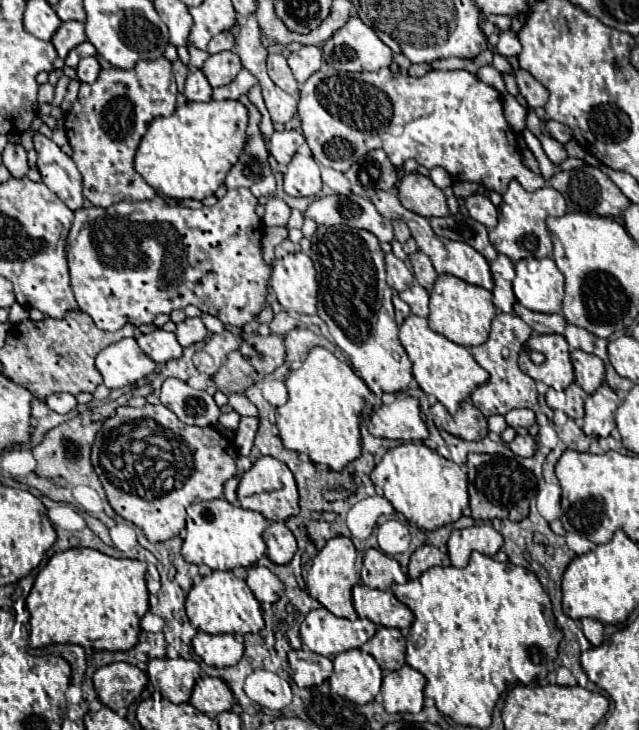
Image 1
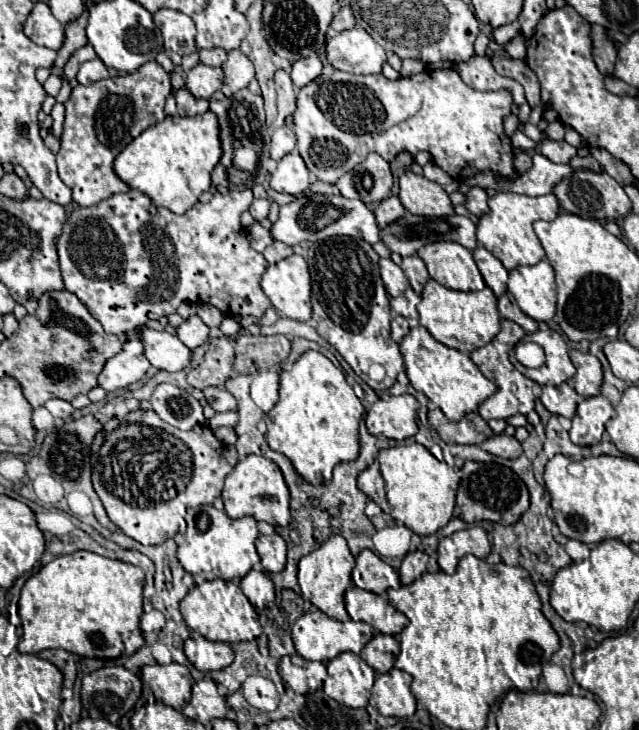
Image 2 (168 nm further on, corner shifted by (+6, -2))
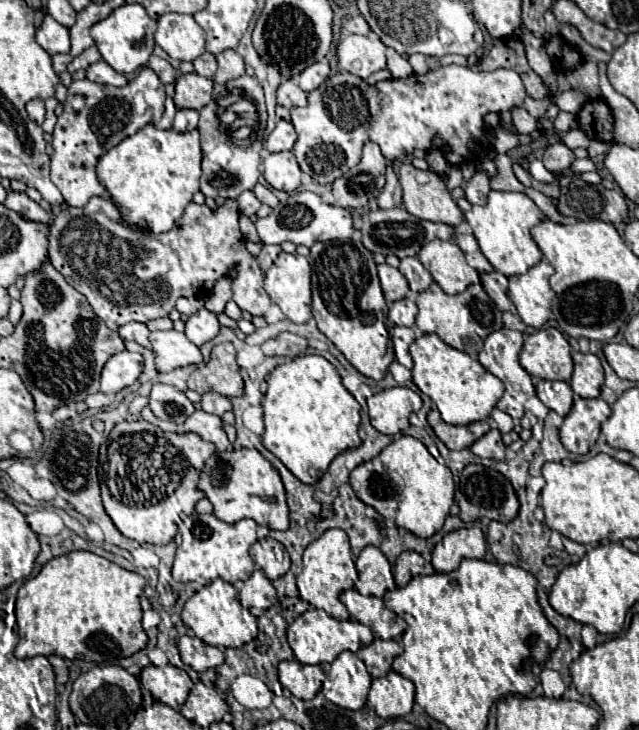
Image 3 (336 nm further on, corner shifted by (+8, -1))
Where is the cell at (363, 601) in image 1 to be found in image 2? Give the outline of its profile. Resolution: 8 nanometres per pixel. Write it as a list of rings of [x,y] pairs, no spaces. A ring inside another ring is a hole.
[[[350,588],[344,594],[344,604],[352,620],[366,622],[382,634],[398,636],[402,628],[408,626],[408,618],[404,618],[404,614],[398,612],[386,598],[374,592]]]

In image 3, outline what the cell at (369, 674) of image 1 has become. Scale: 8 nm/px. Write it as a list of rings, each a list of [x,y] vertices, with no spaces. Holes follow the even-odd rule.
[[[340,653],[326,671],[328,681],[324,681],[322,693],[328,701],[336,703],[342,709],[358,711],[364,707],[368,689],[370,689],[370,673],[366,665],[352,653]]]

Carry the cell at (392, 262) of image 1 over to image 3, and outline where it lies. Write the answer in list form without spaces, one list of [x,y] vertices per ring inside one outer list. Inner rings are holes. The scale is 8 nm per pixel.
[[[382,263],[382,265],[378,265],[378,275],[380,275],[382,291],[384,291],[384,297],[386,297],[388,303],[398,301],[398,299],[402,299],[410,293],[406,277],[396,267],[390,267],[388,263]]]

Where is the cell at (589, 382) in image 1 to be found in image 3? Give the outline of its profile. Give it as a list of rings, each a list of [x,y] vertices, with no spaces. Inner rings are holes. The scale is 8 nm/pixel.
[[[572,353],[574,359],[574,373],[570,379],[570,387],[580,397],[598,397],[600,387],[604,383],[604,369],[596,355],[592,353]]]

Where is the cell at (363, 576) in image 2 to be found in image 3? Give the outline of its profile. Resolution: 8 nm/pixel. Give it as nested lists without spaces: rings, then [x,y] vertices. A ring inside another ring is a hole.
[[[366,547],[355,562],[358,580],[355,589],[362,595],[382,597],[386,591],[395,589],[392,566],[376,547]]]

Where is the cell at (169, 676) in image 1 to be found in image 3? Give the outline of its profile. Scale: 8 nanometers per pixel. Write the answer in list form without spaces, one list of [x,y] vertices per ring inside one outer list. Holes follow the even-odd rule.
[[[148,665],[142,669],[139,681],[164,705],[170,705],[174,711],[180,711],[190,689],[192,689],[192,679],[188,673],[180,667],[166,665],[166,667],[156,667]]]

